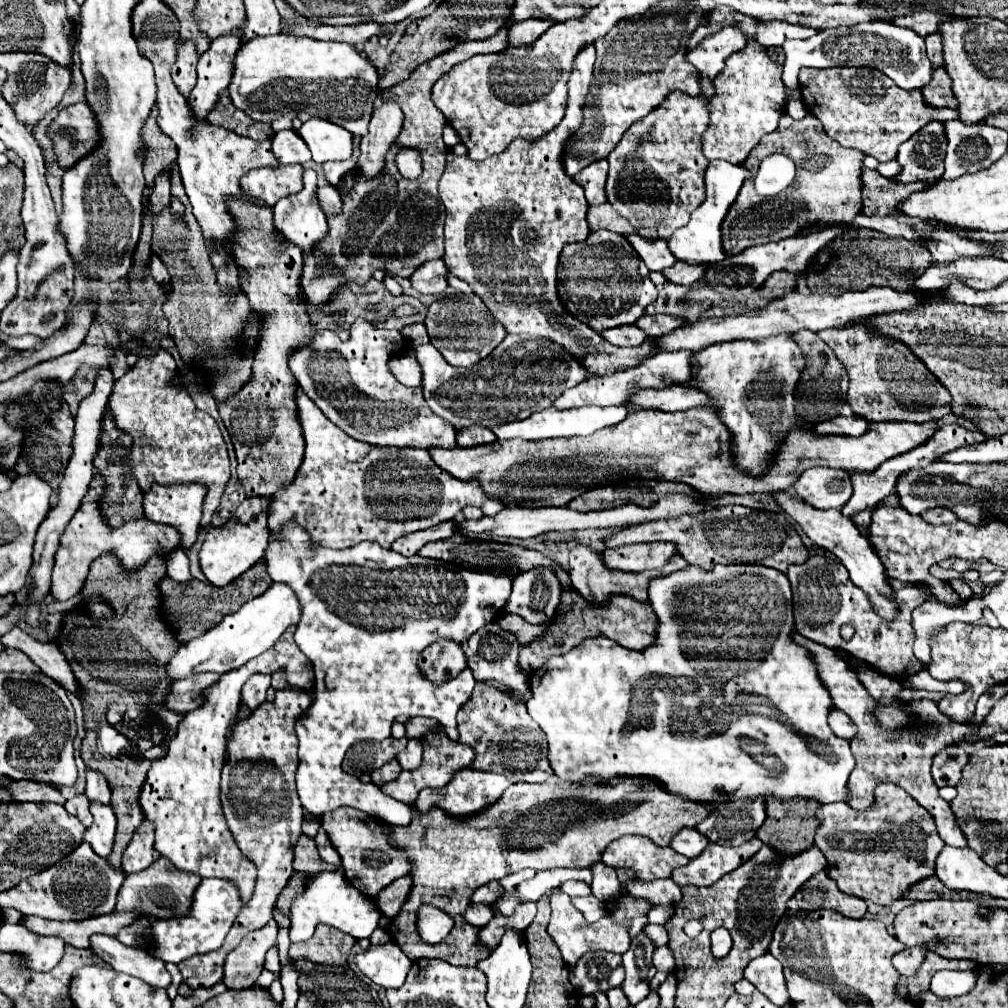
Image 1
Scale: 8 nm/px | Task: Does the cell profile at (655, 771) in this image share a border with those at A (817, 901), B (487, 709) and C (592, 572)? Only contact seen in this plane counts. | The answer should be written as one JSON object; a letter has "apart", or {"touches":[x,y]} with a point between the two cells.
{"A":"apart","B":{"touches":[534,720]},"C":{"touches":[661,575]}}

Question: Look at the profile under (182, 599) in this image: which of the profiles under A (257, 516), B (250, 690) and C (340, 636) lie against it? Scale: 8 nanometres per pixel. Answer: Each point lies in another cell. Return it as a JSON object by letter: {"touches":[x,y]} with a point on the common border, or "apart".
{"A":{"touches":[234,578]},"B":"apart","C":{"touches":[267,571]}}

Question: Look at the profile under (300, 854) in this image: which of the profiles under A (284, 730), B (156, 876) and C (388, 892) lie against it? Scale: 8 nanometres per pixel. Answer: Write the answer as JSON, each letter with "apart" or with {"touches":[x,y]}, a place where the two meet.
{"A":{"touches":[292,850]},"B":"apart","C":"apart"}

